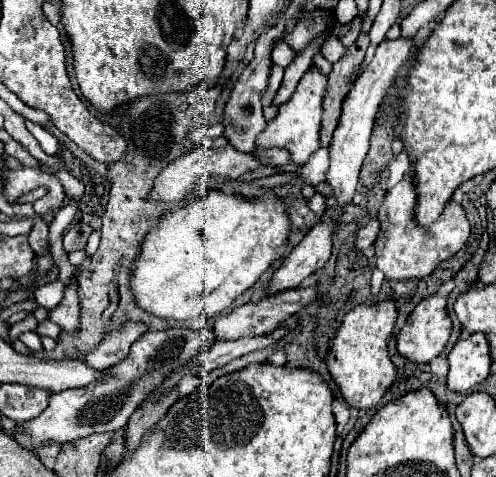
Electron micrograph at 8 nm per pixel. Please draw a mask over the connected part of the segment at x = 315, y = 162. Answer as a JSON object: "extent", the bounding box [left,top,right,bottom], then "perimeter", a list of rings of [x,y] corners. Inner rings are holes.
{"extent":[294,149,328,185],"perimeter":[[[318,149],[310,155],[310,159],[294,171],[306,185],[318,185],[324,181],[324,173],[328,169],[328,149]]]}

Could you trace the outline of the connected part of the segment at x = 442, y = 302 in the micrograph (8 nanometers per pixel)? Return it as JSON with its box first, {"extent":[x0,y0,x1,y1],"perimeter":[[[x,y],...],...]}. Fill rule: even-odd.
{"extent":[396,295,452,363],"perimeter":[[[432,295],[424,301],[420,301],[416,305],[416,309],[410,313],[406,325],[400,329],[400,333],[396,337],[396,349],[402,357],[406,357],[414,363],[430,363],[434,357],[438,357],[444,351],[450,331],[452,331],[452,321],[446,313],[446,297]]]}

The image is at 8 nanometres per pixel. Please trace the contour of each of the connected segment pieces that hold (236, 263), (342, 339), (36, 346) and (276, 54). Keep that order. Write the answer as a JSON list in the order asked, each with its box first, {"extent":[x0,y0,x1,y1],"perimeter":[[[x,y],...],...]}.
[{"extent":[132,191,288,321],"perimeter":[[[210,191],[204,199],[164,213],[160,223],[148,233],[136,261],[136,271],[132,273],[132,293],[136,293],[138,305],[156,317],[188,321],[204,315],[206,319],[214,319],[218,313],[230,309],[232,301],[248,291],[272,265],[276,249],[288,239],[288,227],[286,205],[274,195],[266,195],[260,201],[248,201],[238,195]]]},{"extent":[326,299,396,409],"perimeter":[[[392,299],[372,303],[372,305],[356,305],[348,311],[332,339],[330,351],[326,355],[326,365],[340,387],[344,401],[354,409],[372,409],[380,403],[382,395],[396,379],[396,369],[388,357],[388,337],[396,323],[396,303]]]},{"extent":[18,331,42,351],"perimeter":[[[28,331],[28,333],[20,333],[18,339],[20,339],[26,347],[30,347],[32,351],[40,351],[40,349],[42,349],[42,343],[40,343],[38,333],[32,333],[32,331]]]},{"extent":[272,41,294,67],"perimeter":[[[278,41],[276,47],[272,49],[272,61],[274,61],[274,65],[288,67],[294,61],[294,51],[284,41]]]}]

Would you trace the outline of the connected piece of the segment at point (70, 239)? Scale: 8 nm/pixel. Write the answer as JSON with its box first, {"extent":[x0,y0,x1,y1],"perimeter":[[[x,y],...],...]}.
{"extent":[64,223,92,253],"perimeter":[[[78,223],[74,227],[70,227],[70,231],[64,233],[64,251],[72,253],[72,251],[82,251],[88,243],[88,237],[92,233],[92,227],[86,223]]]}

